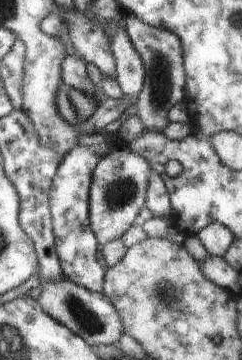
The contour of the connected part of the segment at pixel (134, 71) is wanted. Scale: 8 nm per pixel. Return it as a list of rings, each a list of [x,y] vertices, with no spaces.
[[[108,22],[111,33],[111,52],[115,59],[115,80],[122,93],[135,98],[143,90],[145,71],[139,53],[133,48],[122,26]]]

